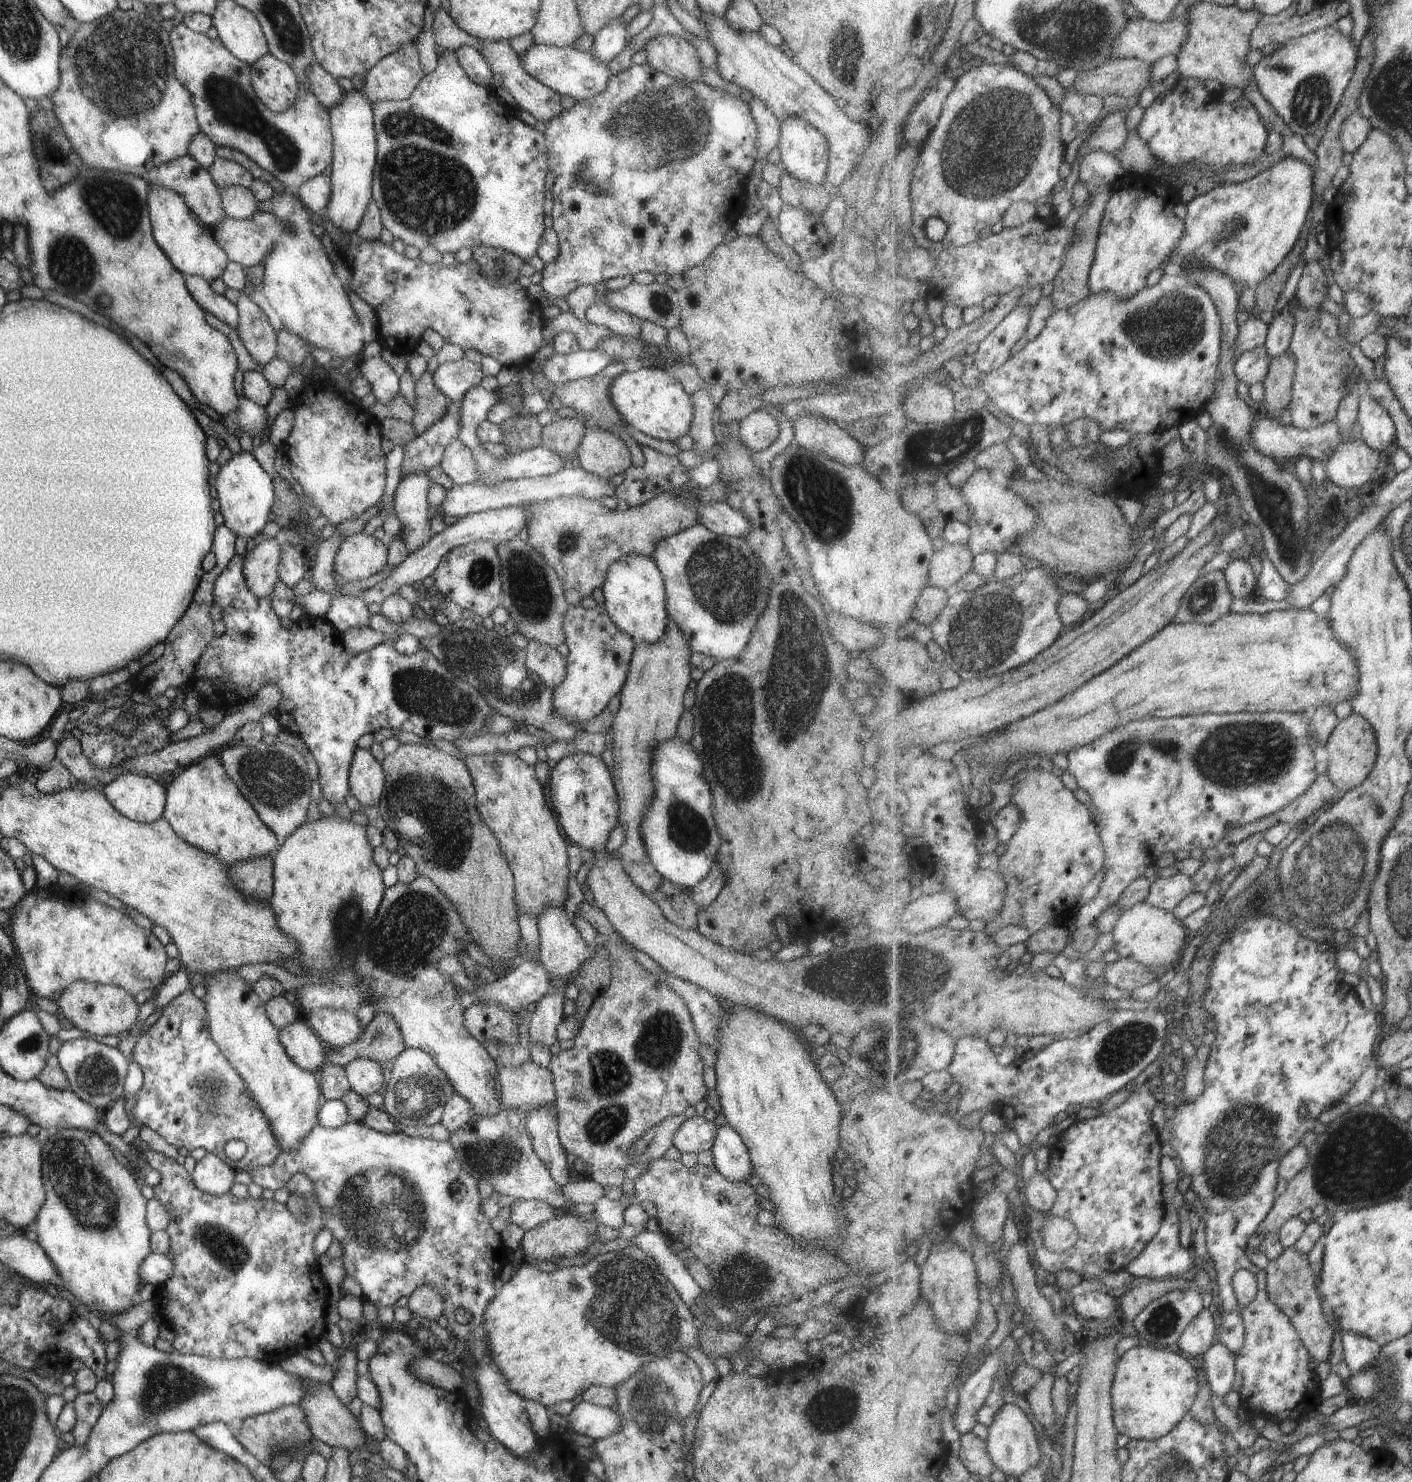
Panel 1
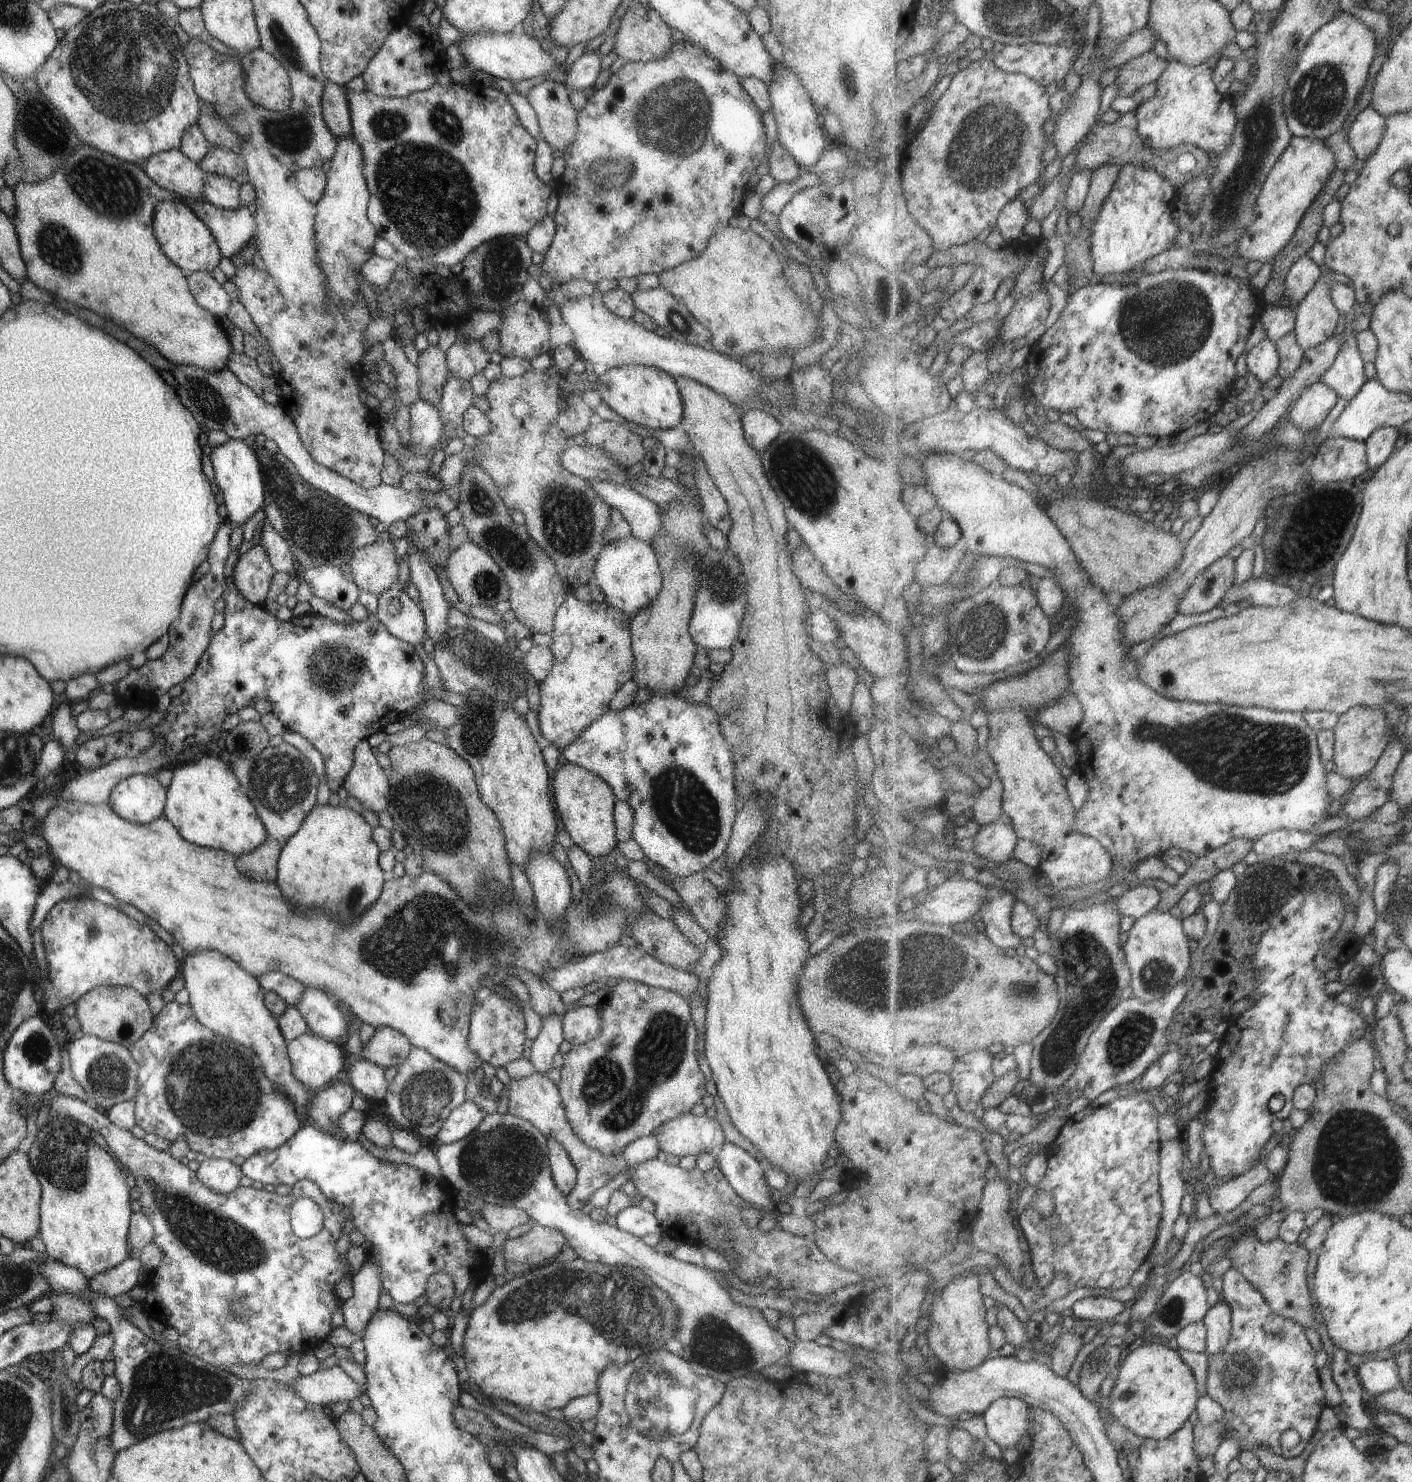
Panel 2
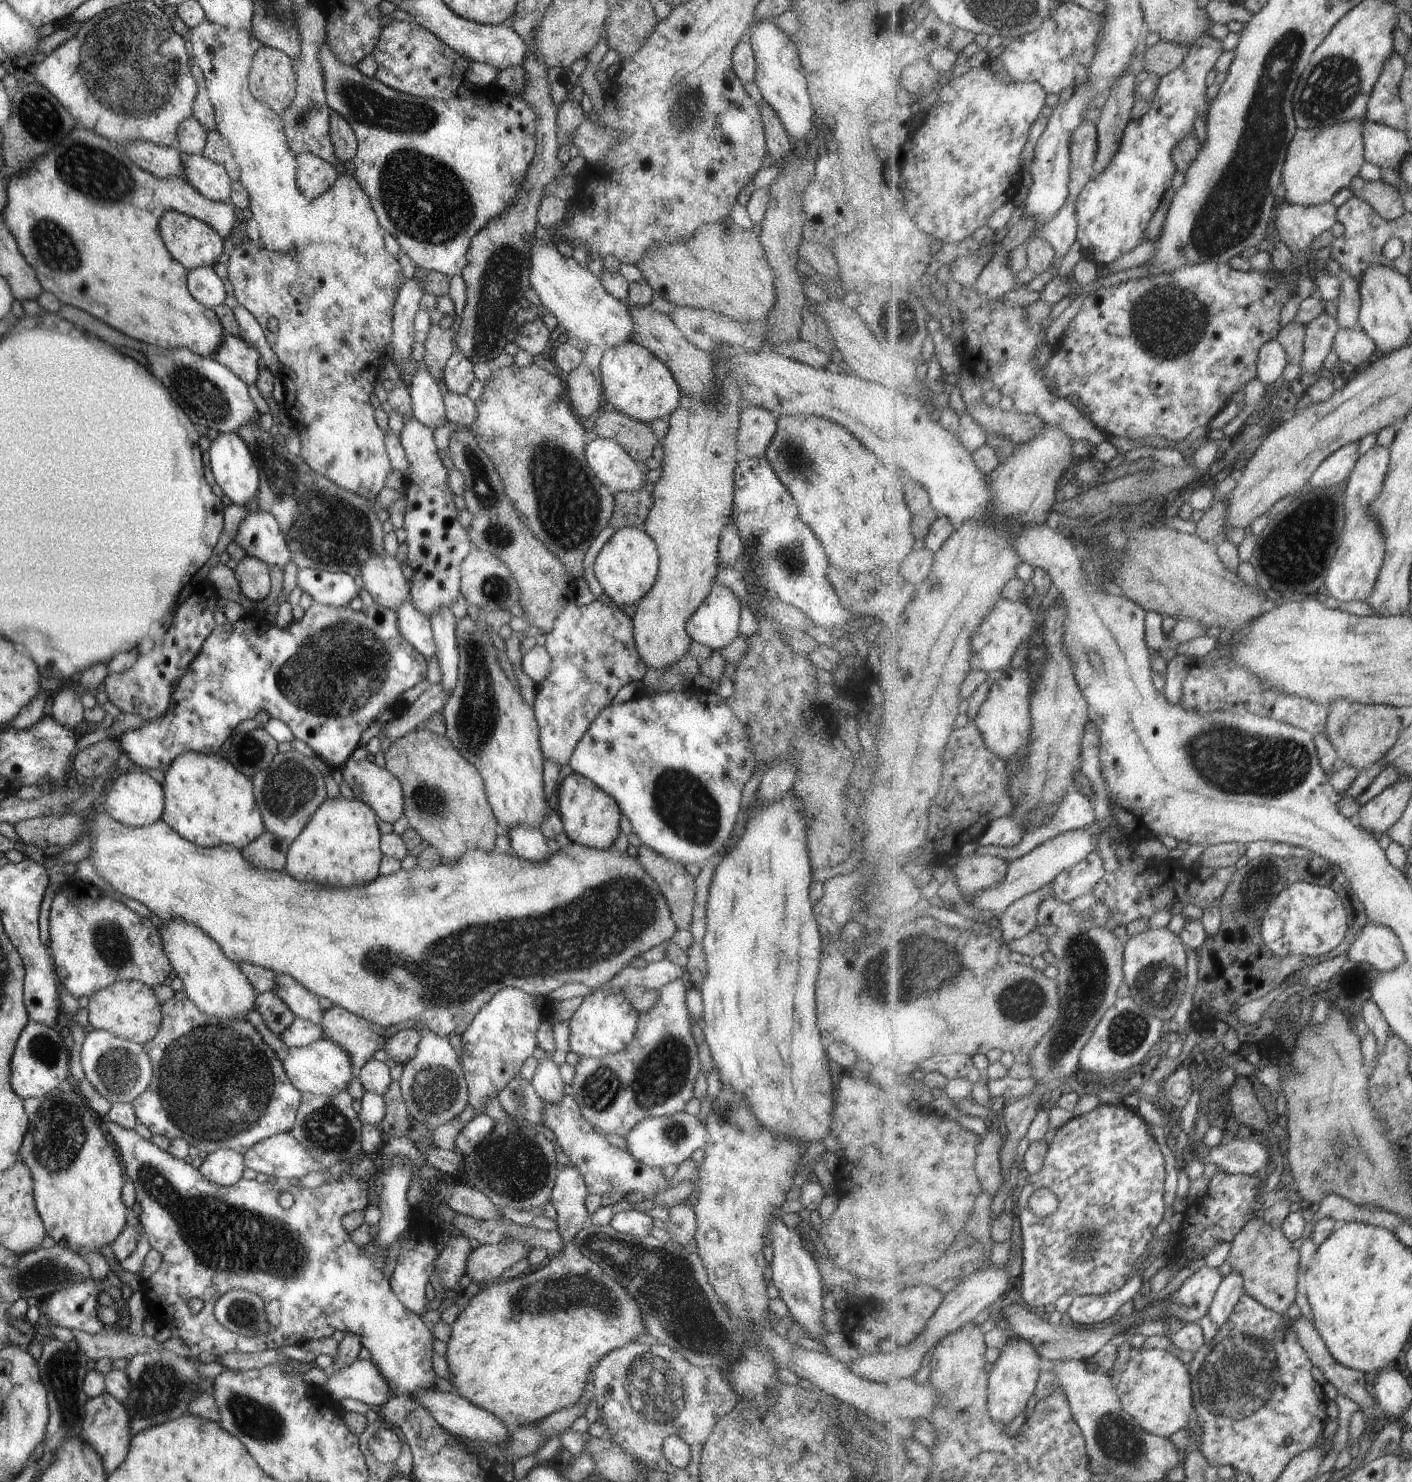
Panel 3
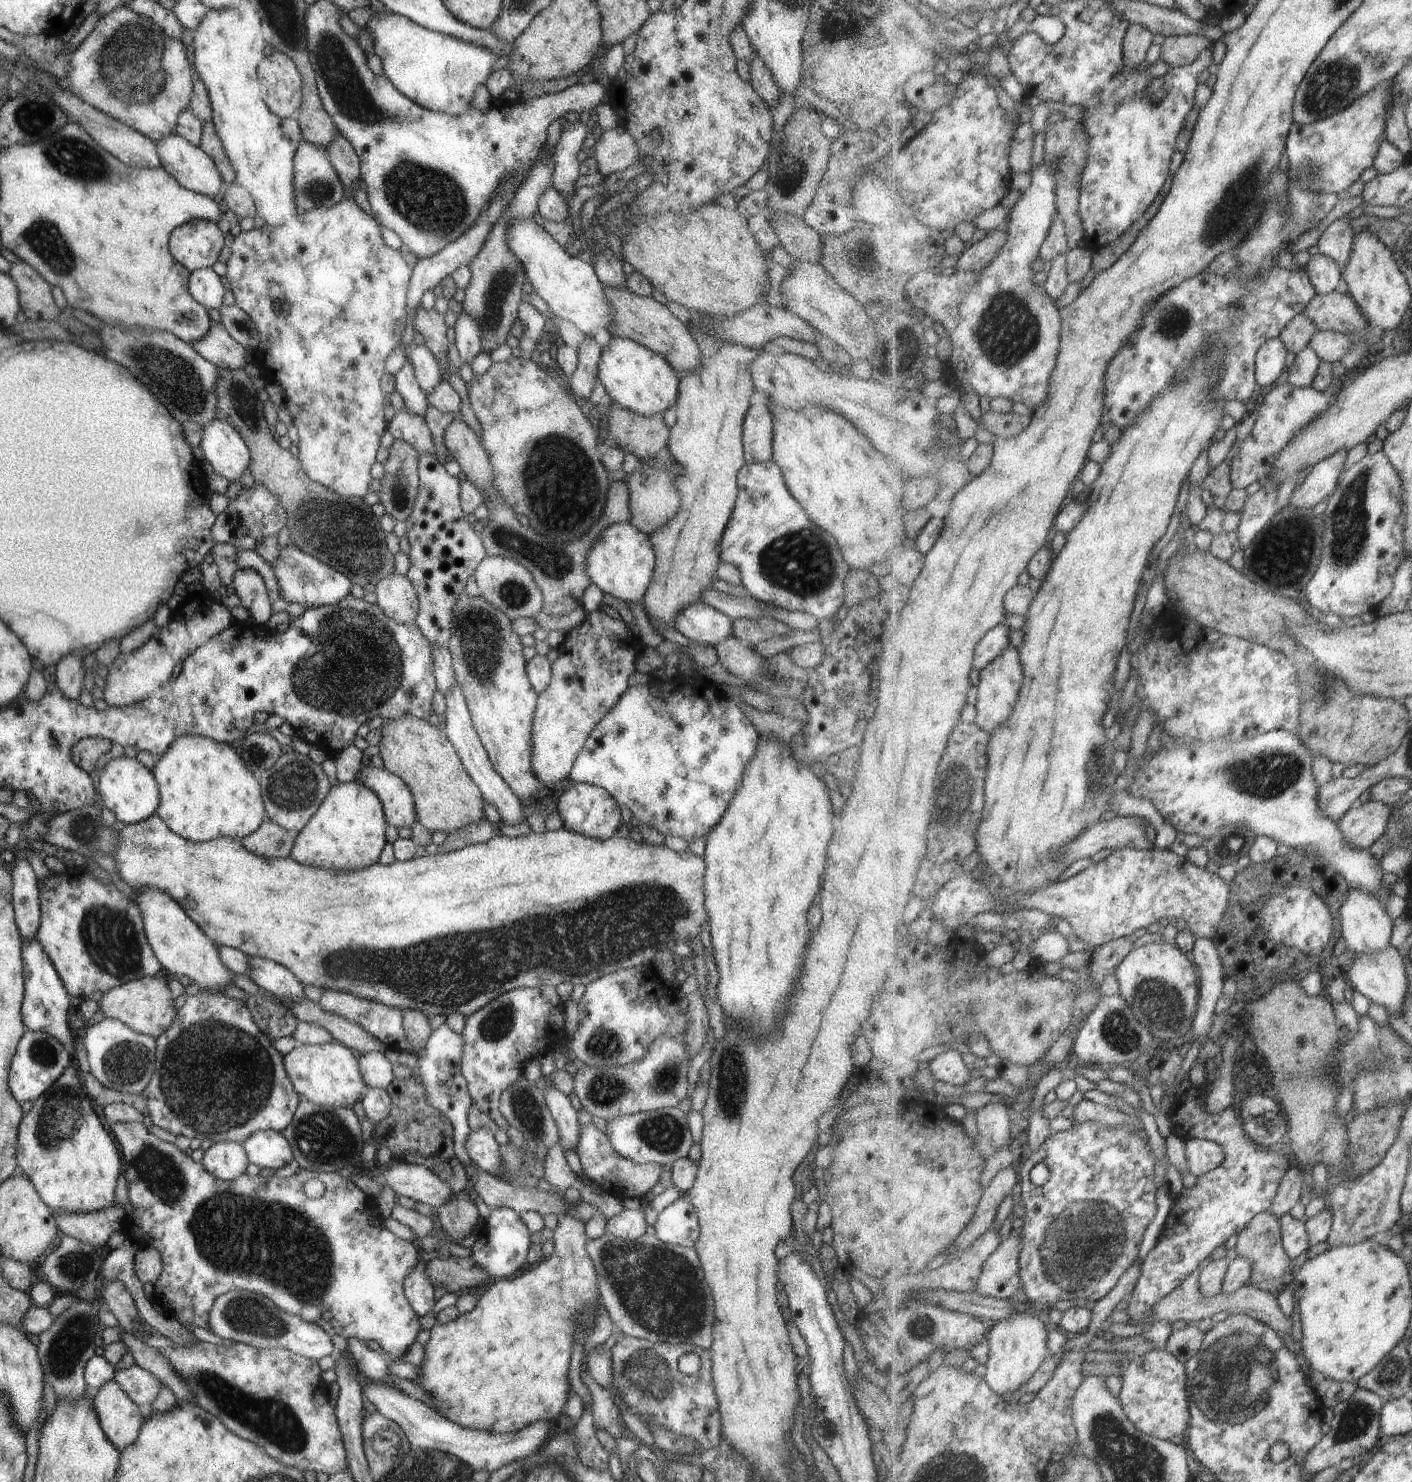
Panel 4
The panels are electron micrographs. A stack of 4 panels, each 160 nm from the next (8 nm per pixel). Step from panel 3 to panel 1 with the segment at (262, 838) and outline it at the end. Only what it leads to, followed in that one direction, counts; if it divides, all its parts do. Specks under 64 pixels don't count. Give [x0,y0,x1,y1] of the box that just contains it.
[228,855,272,901]

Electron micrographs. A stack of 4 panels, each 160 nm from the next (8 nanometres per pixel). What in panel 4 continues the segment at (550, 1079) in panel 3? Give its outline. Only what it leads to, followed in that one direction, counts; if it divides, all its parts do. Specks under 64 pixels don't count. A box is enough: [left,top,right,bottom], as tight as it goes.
[544,1076,579,1151]

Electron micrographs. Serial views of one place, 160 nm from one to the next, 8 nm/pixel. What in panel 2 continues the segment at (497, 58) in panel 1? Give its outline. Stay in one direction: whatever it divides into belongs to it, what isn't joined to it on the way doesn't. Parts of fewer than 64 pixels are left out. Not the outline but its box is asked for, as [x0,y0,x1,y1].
[524,79,576,151]

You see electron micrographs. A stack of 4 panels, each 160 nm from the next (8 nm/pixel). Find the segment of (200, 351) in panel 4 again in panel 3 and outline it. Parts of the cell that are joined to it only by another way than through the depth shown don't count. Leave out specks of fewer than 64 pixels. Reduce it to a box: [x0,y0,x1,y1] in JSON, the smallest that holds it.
[209,335,260,385]

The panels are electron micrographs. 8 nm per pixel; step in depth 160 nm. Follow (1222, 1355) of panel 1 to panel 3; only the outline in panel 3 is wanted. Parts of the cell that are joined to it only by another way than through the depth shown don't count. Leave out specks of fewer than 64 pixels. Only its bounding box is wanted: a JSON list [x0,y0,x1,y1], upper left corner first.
[1208,1271,1244,1330]

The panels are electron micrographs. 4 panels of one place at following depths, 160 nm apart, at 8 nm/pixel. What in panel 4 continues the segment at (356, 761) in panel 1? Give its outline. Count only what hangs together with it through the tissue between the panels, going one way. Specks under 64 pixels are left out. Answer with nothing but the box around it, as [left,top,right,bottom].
[356,764,416,827]

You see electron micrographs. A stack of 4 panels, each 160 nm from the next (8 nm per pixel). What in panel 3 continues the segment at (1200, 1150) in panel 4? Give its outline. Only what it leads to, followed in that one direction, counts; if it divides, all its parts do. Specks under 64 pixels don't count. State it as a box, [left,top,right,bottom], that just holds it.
[1206,1139,1269,1175]

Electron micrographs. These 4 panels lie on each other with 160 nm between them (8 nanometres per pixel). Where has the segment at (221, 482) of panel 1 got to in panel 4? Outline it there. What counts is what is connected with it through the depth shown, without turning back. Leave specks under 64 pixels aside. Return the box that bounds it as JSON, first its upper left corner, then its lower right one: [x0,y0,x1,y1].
[198,419,248,484]

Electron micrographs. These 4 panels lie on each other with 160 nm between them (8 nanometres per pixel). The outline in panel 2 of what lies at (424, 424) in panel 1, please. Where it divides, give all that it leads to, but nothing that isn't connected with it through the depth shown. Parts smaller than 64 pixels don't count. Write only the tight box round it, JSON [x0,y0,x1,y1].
[418,345,448,407]

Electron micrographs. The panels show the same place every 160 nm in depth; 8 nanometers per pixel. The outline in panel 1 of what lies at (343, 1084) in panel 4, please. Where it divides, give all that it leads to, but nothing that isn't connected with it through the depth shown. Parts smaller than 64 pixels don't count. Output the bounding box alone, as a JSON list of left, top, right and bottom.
[278,1021,326,1074]

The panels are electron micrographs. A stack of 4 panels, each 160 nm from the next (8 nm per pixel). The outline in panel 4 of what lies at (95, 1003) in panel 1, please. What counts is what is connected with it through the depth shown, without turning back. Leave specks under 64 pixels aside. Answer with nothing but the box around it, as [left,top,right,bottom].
[98,974,175,1038]

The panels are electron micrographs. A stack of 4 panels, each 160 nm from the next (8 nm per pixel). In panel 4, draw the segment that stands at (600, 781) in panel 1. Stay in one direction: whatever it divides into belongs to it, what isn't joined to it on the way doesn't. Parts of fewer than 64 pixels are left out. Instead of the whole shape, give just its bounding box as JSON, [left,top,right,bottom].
[556,783,621,839]

